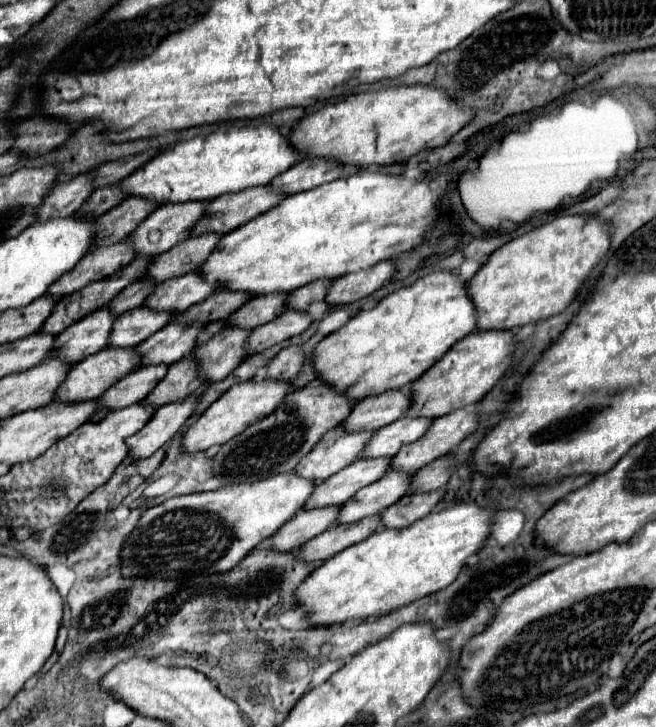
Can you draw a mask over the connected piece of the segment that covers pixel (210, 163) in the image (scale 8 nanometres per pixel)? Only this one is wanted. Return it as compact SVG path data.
M221 124L213 134L197 136L187 142L179 142L175 148L159 152L155 158L151 158L147 164L137 168L133 174L129 174L125 180L119 182L119 188L123 194L145 198L157 206L163 204L179 204L179 202L207 202L217 196L229 194L229 192L241 192L253 186L265 186L281 172L289 170L295 162L303 160L303 156L289 144L287 134L281 134L275 126L233 126L233 124Z

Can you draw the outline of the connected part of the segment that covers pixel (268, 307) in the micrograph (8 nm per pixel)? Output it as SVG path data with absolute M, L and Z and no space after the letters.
M267 294L267 296L255 296L249 304L241 306L233 316L227 318L227 326L237 328L257 328L261 324L271 322L285 310L285 298L283 294Z

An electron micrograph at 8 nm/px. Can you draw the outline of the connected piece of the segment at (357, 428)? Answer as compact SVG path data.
M387 390L379 396L369 396L369 398L363 398L357 402L357 408L353 408L353 412L347 416L345 422L345 428L349 428L349 432L365 432L365 430L379 430L391 422L395 422L397 418L403 418L407 408L409 408L409 402L411 402L411 396L407 390Z

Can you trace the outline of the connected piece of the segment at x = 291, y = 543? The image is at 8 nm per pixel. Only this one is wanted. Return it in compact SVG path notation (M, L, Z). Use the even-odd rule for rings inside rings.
M327 506L317 510L301 510L293 520L287 520L275 534L269 538L267 546L273 550L293 550L309 542L313 536L325 532L335 524L335 518L339 514L339 506Z

